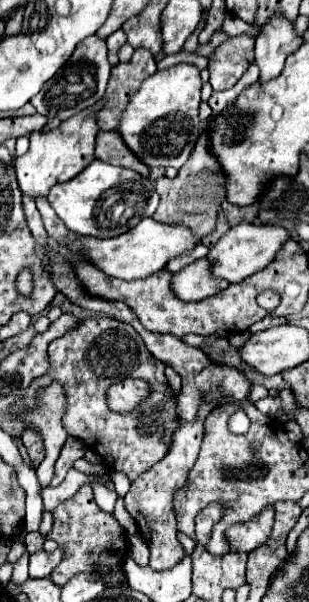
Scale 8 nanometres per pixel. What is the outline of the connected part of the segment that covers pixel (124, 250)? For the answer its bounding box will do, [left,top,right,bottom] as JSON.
[37,198,201,280]

